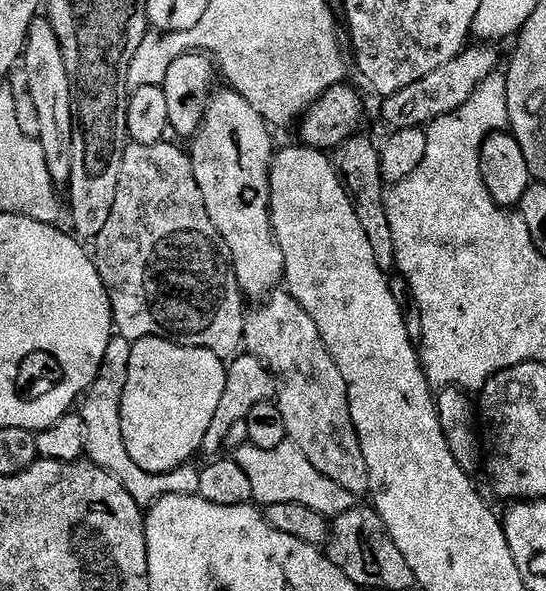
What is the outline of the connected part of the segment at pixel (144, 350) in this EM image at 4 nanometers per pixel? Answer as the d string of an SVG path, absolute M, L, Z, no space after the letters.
M143 338L133 342L130 376L126 376L126 388L122 392L122 440L126 440L130 460L151 474L168 474L179 466L191 463L192 457L201 453L210 420L214 420L214 411L222 401L227 375L225 359L214 356L214 352L209 350L182 346L166 338Z

